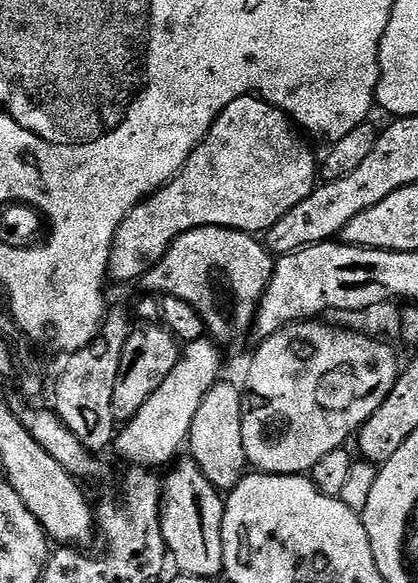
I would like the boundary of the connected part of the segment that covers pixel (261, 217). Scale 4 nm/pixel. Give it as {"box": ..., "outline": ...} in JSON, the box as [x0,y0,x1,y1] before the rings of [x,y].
{"box":[108,95,317,283],"outline":[[[243,95],[237,101],[233,101],[211,122],[211,132],[193,149],[193,153],[187,159],[187,164],[179,170],[179,174],[170,179],[162,189],[152,193],[149,198],[140,201],[127,214],[125,221],[121,221],[121,225],[113,237],[113,245],[109,253],[108,276],[112,280],[116,279],[119,283],[131,283],[134,279],[135,282],[142,280],[143,274],[165,255],[171,247],[172,241],[181,237],[186,231],[191,231],[194,227],[231,227],[234,231],[266,233],[270,227],[277,225],[277,221],[281,221],[281,217],[285,217],[285,213],[289,213],[289,209],[293,209],[301,201],[305,201],[305,197],[309,197],[317,186],[317,155],[315,159],[314,153],[303,144],[302,138],[304,139],[304,136],[297,130],[296,124],[292,123],[290,115],[287,115],[281,109],[277,109],[272,103],[267,103],[263,99],[256,99],[254,95]]]}

